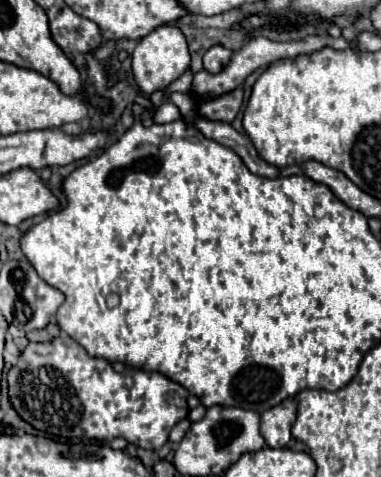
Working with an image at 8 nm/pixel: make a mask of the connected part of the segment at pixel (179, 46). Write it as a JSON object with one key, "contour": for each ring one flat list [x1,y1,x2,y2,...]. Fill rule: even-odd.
{"contour":[[160,24,154,28,148,36,144,36,132,54,132,72,138,88,144,94,152,94,154,90,166,88,172,80,176,80,186,68,190,66,190,52,188,52,188,42,186,36,178,26,168,26]]}

